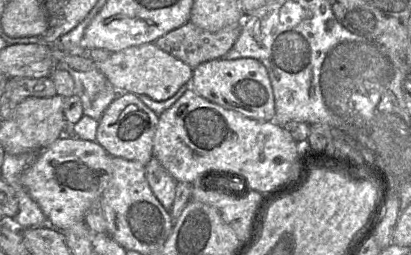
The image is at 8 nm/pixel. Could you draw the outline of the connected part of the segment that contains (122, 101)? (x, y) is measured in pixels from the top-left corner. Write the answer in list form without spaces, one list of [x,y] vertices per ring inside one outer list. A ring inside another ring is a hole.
[[[119,92],[99,119],[96,142],[112,157],[139,162],[146,166],[153,157],[158,117],[159,115],[149,109],[136,94]]]

